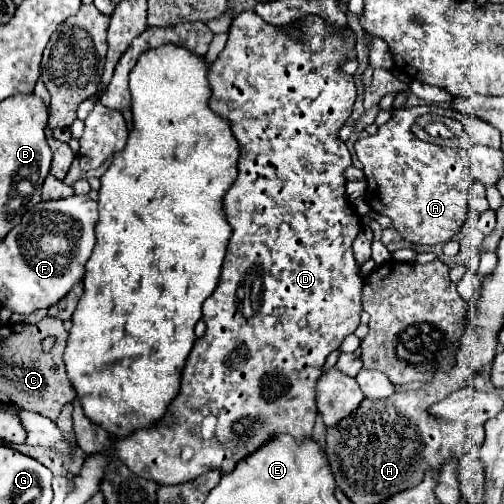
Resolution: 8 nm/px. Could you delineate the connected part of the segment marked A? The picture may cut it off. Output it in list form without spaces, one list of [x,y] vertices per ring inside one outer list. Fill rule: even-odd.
[[[413,106],[393,110],[393,116],[383,126],[379,126],[373,136],[359,138],[355,142],[355,154],[357,160],[363,164],[363,172],[367,178],[367,192],[365,192],[367,204],[375,212],[391,218],[393,228],[405,240],[415,244],[445,244],[461,230],[467,218],[465,198],[473,182],[473,176],[471,172],[465,172],[465,150],[441,148],[415,138],[415,134],[411,132],[411,124],[415,122],[417,116],[427,112],[447,114],[460,121],[472,144],[498,150],[502,148],[500,132],[493,130],[491,124],[480,118],[471,118],[453,110],[443,110],[439,106]],[[375,156],[381,156],[389,162],[387,172],[379,174],[379,166],[371,164]]]

